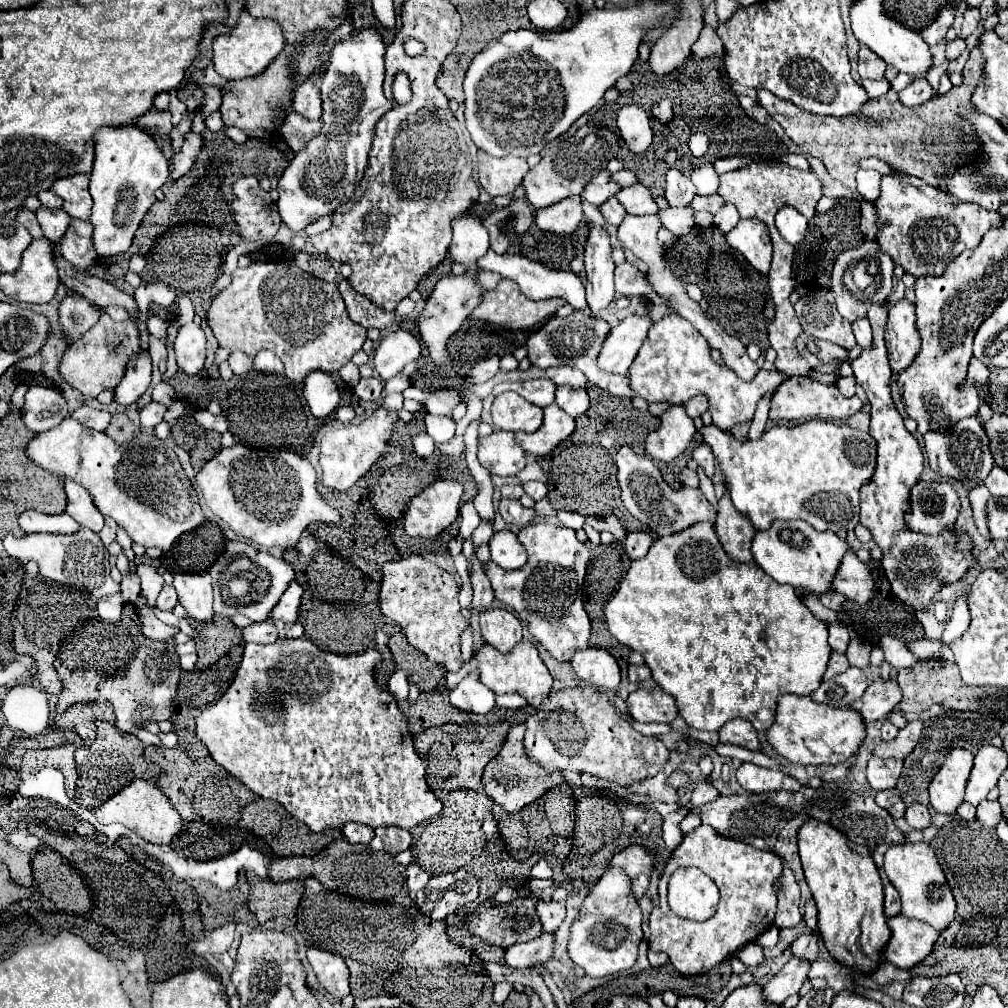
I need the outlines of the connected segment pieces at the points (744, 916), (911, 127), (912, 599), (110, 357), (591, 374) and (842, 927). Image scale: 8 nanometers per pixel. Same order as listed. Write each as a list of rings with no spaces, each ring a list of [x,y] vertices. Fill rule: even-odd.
[[[699,825],[695,831],[687,833],[683,843],[673,851],[669,863],[665,865],[665,871],[659,879],[659,907],[655,907],[651,911],[651,919],[649,919],[649,949],[659,953],[667,953],[673,967],[683,973],[683,975],[697,975],[699,971],[709,971],[713,967],[717,967],[721,961],[725,961],[727,957],[735,955],[743,945],[755,941],[763,931],[767,931],[773,925],[775,919],[775,877],[781,873],[781,861],[777,855],[769,853],[769,851],[759,851],[751,845],[745,843],[737,843],[737,841],[729,841],[719,837],[711,827]],[[677,867],[697,867],[701,869],[707,877],[711,877],[715,881],[715,885],[721,891],[721,899],[719,899],[719,907],[717,913],[713,915],[713,919],[703,921],[703,923],[693,923],[693,921],[681,921],[667,905],[667,883],[671,873]]]
[[[975,47],[963,69],[963,83],[959,87],[953,87],[945,95],[937,95],[917,107],[905,107],[899,103],[897,93],[889,91],[879,99],[865,103],[865,107],[849,119],[819,117],[809,111],[801,111],[797,105],[777,99],[769,91],[761,89],[757,89],[757,101],[785,129],[793,143],[797,143],[805,153],[821,159],[829,175],[847,185],[851,191],[855,191],[855,171],[861,157],[879,157],[889,167],[915,175],[935,187],[937,175],[953,175],[953,167],[961,167],[961,163],[975,163],[973,159],[981,157],[981,143],[977,143],[973,127],[969,127],[965,119],[957,119],[959,107],[971,107],[971,91],[981,73],[983,55],[979,47]]]
[[[875,305],[869,309],[869,321],[873,327],[873,349],[865,349],[853,363],[855,379],[865,389],[871,405],[871,429],[869,435],[877,441],[877,467],[873,479],[861,489],[861,525],[865,525],[873,539],[883,551],[883,569],[891,583],[893,593],[907,605],[925,611],[933,595],[945,583],[959,581],[969,567],[975,565],[971,555],[971,543],[967,537],[957,533],[943,533],[941,537],[927,537],[913,533],[905,527],[903,513],[909,509],[909,491],[919,481],[923,471],[923,453],[917,439],[905,429],[903,417],[899,415],[891,399],[891,367],[887,359],[887,347],[883,339],[883,327],[887,321],[885,305]]]
[[[101,313],[101,319],[93,329],[89,329],[81,339],[67,345],[61,361],[59,375],[65,383],[87,397],[97,397],[105,389],[115,389],[123,377],[125,363],[139,351],[139,331],[133,321],[113,321],[109,315]]]
[[[573,311],[571,315],[559,319],[559,317],[551,317],[543,327],[531,332],[526,340],[525,346],[529,349],[529,361],[533,367],[539,369],[549,369],[549,367],[575,367],[581,369],[587,379],[613,393],[613,395],[625,395],[625,397],[633,397],[633,391],[627,385],[627,379],[623,375],[611,375],[611,373],[601,373],[595,365],[595,357],[601,349],[601,343],[605,339],[605,335],[609,333],[609,325],[597,317],[591,317],[583,311]]]
[[[807,819],[799,827],[797,845],[799,845],[799,855],[801,855],[807,885],[819,909],[819,933],[823,935],[825,947],[829,949],[833,959],[837,959],[843,965],[849,965],[855,971],[867,973],[875,969],[877,963],[881,961],[881,949],[889,941],[891,931],[883,915],[883,883],[870,851],[863,845],[845,839],[841,831],[833,831],[829,823],[817,823],[815,819]]]

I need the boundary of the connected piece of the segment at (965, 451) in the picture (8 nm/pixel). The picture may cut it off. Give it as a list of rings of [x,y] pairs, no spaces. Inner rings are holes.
[[[979,417],[961,419],[957,425],[953,425],[945,433],[929,431],[923,435],[923,439],[925,439],[929,467],[939,475],[947,475],[955,481],[961,481],[965,489],[975,489],[977,485],[983,485],[985,475],[995,467],[993,453],[989,451],[989,437],[985,435],[985,429]]]

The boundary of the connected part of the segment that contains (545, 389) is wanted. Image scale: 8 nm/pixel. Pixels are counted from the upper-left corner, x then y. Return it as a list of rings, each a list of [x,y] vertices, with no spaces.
[[[529,379],[529,381],[515,381],[515,383],[499,383],[493,389],[493,395],[501,395],[505,391],[515,391],[529,403],[537,407],[547,407],[555,401],[557,385],[551,379]]]

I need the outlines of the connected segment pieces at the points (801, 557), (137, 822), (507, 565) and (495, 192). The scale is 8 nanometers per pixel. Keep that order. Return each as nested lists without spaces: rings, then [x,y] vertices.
[[[775,521],[767,531],[757,531],[753,537],[753,557],[757,565],[773,577],[777,583],[789,583],[793,587],[805,587],[815,595],[833,593],[833,575],[847,553],[849,545],[833,531],[817,531],[805,521]]]
[[[159,767],[153,779],[133,779],[133,783],[125,783],[125,787],[121,787],[121,791],[117,791],[117,795],[113,795],[113,799],[109,799],[109,803],[105,803],[101,811],[97,811],[97,819],[101,819],[101,823],[121,823],[147,843],[167,845],[169,839],[173,839],[173,835],[181,831],[181,811],[173,807],[165,791],[157,789],[157,779],[161,779]]]
[[[509,529],[495,533],[489,541],[491,559],[503,569],[519,569],[527,563],[527,551],[521,547],[517,535]]]
[[[477,151],[479,183],[491,197],[513,193],[527,171],[529,167],[523,157],[493,157],[485,155],[485,151]]]

